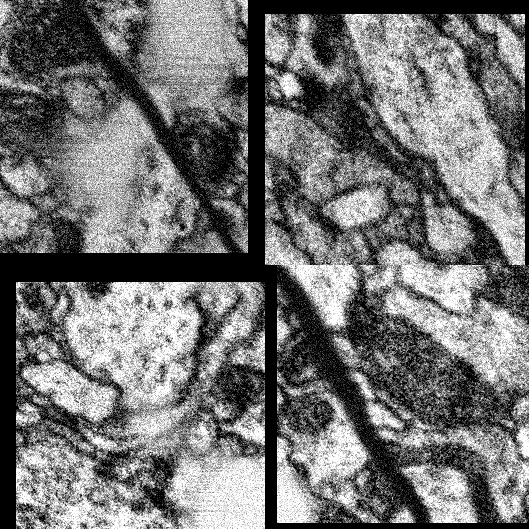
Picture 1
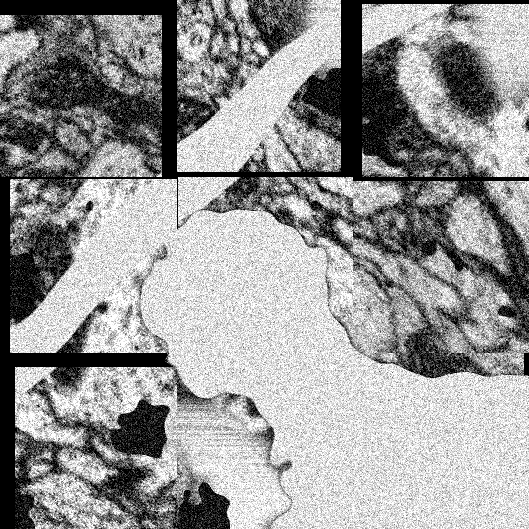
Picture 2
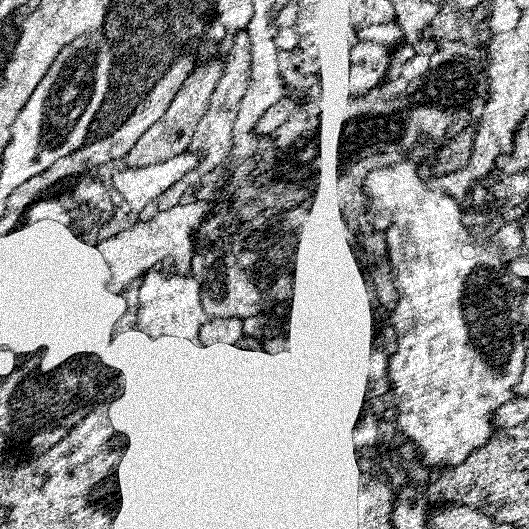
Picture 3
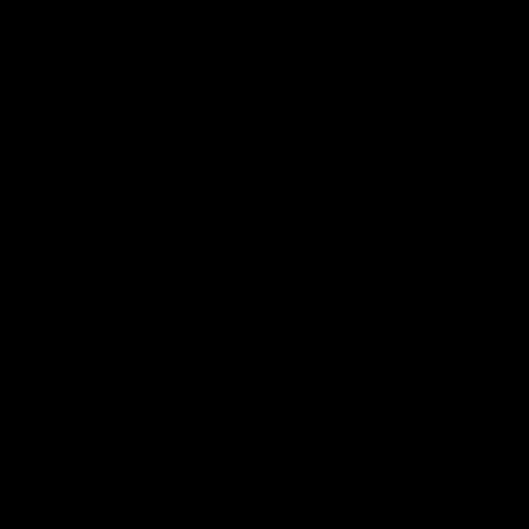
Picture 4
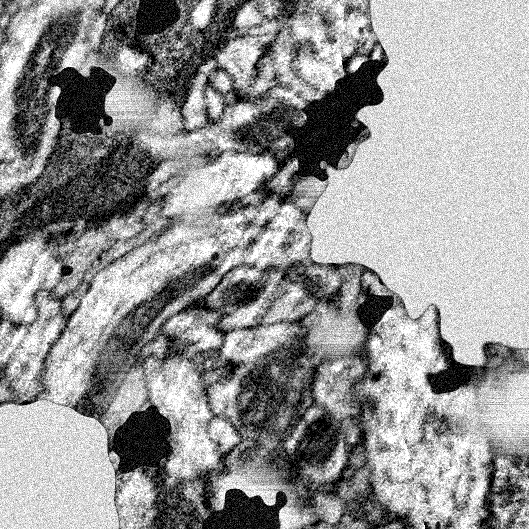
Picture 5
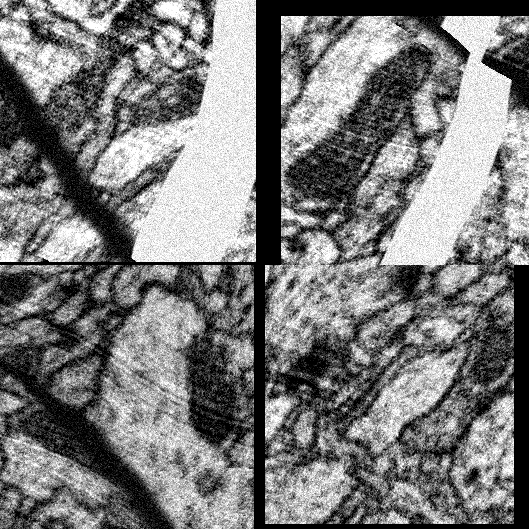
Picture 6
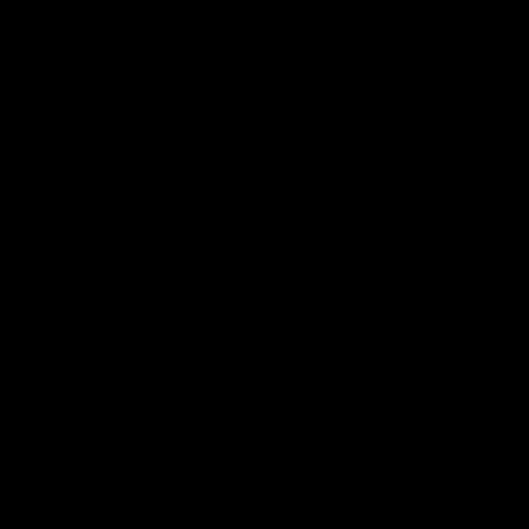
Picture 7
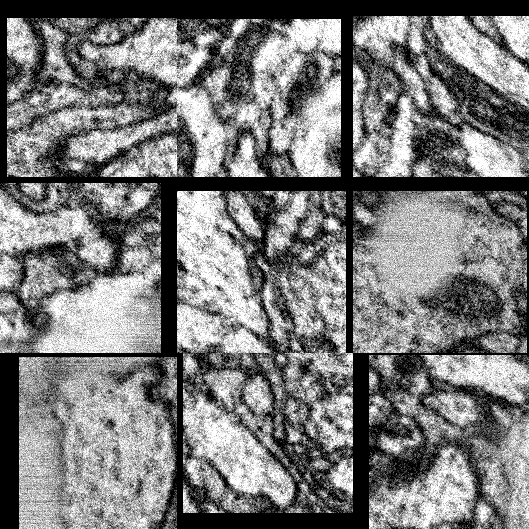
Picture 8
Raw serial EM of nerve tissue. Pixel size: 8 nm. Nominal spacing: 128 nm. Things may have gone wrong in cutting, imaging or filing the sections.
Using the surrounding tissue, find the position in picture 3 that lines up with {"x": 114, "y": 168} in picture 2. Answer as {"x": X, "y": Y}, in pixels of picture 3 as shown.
{"x": 405, "y": 181}

